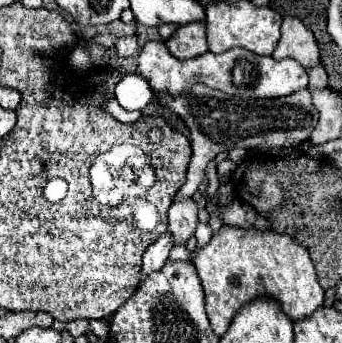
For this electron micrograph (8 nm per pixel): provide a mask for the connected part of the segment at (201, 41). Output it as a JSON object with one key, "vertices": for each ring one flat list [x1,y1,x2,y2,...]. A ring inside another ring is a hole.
{"vertices":[[194,23,178,27,176,33,164,41,170,53,176,59,192,59,208,51,208,35,206,35,206,23]]}

